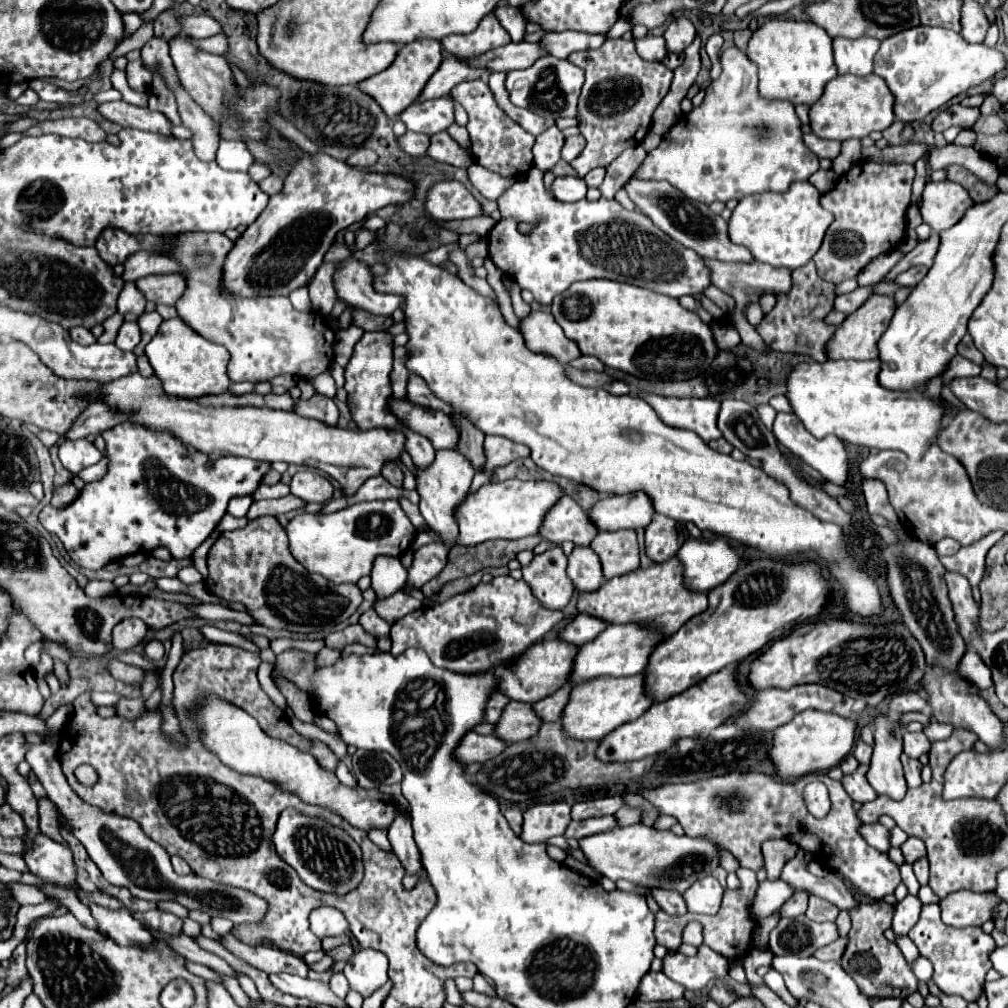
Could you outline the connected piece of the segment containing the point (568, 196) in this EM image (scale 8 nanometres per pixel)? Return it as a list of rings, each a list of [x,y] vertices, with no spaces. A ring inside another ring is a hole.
[[[561,176],[553,182],[553,194],[561,202],[577,202],[587,194],[587,182],[579,176]]]

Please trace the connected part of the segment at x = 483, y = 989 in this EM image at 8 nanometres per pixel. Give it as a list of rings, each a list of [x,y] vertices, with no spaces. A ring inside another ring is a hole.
[[[479,972],[473,977],[473,990],[490,997],[497,996],[495,989],[489,985],[484,976]]]

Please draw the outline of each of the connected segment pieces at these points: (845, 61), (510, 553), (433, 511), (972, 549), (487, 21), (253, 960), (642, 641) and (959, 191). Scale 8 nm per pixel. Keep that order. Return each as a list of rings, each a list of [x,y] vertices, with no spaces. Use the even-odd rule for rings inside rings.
[[[861,36],[855,40],[849,38],[835,38],[833,40],[833,52],[835,52],[835,64],[839,74],[855,74],[855,76],[867,76],[873,72],[873,58],[879,50],[879,40]]]
[[[527,536],[523,540],[491,540],[477,546],[455,546],[449,550],[449,562],[439,576],[429,580],[421,590],[429,598],[441,590],[443,584],[475,574],[487,566],[505,566],[521,550],[533,550],[541,536]]]
[[[437,450],[435,460],[427,468],[415,466],[415,478],[417,478],[417,492],[421,496],[419,510],[425,518],[425,522],[439,532],[439,538],[445,546],[453,546],[453,540],[457,536],[457,524],[455,524],[455,508],[461,504],[461,500],[467,496],[475,468],[471,468],[469,460],[465,456],[459,456],[457,450]]]
[[[1003,530],[989,532],[989,536],[985,536],[983,540],[969,544],[967,548],[961,548],[957,554],[953,554],[949,558],[941,558],[941,564],[949,572],[957,572],[957,574],[965,576],[973,586],[977,586],[985,572],[985,556],[987,556],[989,548],[1004,534]]]
[[[489,14],[479,22],[475,32],[469,32],[467,36],[447,36],[447,40],[441,40],[441,44],[447,48],[447,52],[455,52],[457,56],[479,56],[491,48],[509,44],[509,40],[509,34],[503,30],[497,18]]]
[[[225,934],[221,938],[221,944],[231,952],[235,954],[237,958],[249,962],[251,966],[259,968],[259,970],[265,970],[265,972],[289,972],[289,974],[297,974],[301,978],[307,976],[307,964],[297,958],[297,956],[291,956],[287,952],[279,952],[279,950],[273,950],[273,948],[249,948],[247,944],[239,944],[237,938]]]
[[[611,624],[607,626],[595,640],[583,644],[575,658],[573,658],[573,670],[567,678],[571,686],[581,684],[583,680],[591,680],[595,676],[633,676],[643,672],[647,658],[655,644],[663,640],[663,634],[651,632],[649,628],[639,628],[639,624]]]
[[[951,180],[945,182],[927,182],[923,190],[921,216],[923,222],[929,224],[937,234],[955,226],[967,208],[975,202],[967,196],[967,190]]]

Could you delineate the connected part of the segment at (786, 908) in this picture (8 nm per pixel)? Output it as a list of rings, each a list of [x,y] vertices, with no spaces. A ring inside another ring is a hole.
[[[801,892],[801,900],[788,900],[780,908],[781,917],[795,918],[805,914],[808,907],[809,896],[805,892]]]

